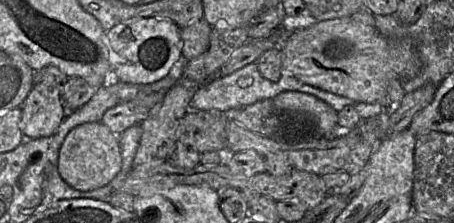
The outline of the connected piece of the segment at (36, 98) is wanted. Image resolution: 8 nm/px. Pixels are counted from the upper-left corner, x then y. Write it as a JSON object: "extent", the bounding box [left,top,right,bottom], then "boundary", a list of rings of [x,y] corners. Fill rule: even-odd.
{"extent":[19,82,65,139],"boundary":[[[51,82],[34,84],[21,106],[19,128],[25,139],[53,135],[65,118],[65,104]]]}

